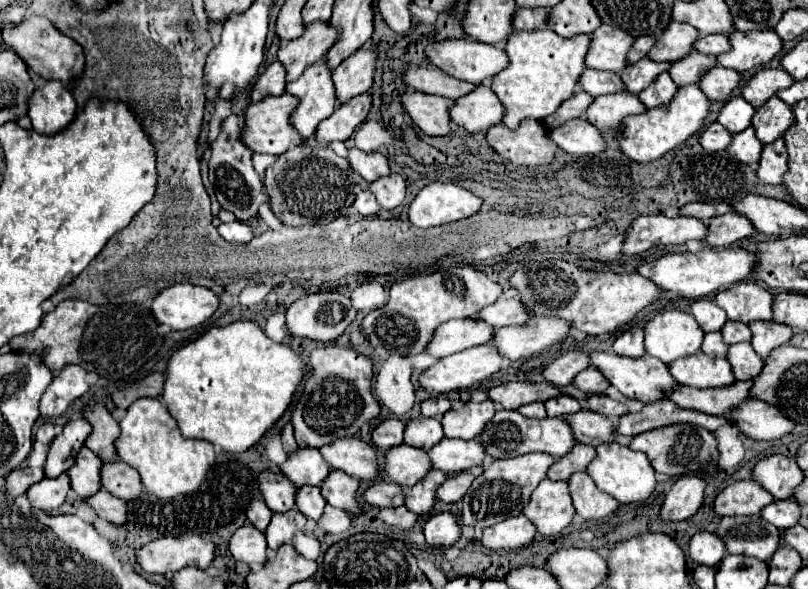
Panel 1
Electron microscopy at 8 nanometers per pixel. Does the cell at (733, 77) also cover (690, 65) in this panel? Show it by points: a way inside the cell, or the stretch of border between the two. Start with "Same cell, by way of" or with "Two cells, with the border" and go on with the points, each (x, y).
Two cells, with the border (698, 84), (700, 77), (704, 73), (707, 73), (708, 71), (710, 71), (711, 68), (714, 68), (716, 65), (718, 65)

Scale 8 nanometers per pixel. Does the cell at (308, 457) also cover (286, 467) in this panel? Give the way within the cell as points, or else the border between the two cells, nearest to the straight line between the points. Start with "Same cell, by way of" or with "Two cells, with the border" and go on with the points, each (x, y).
Same cell, by way of (297, 465)

